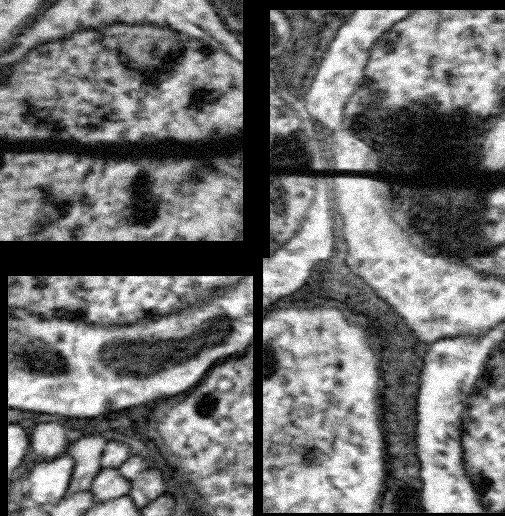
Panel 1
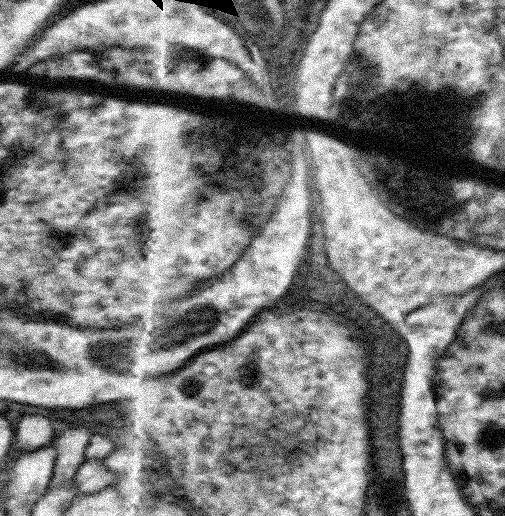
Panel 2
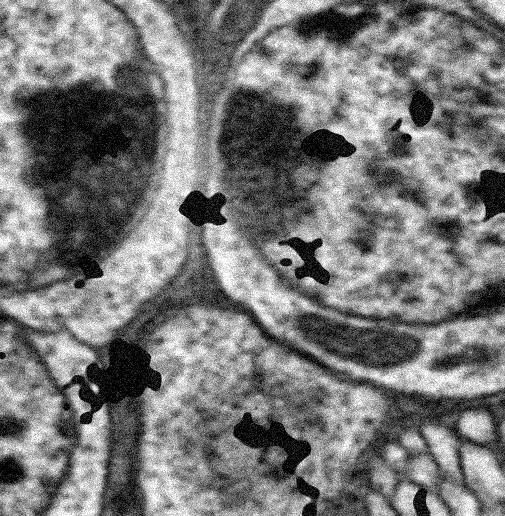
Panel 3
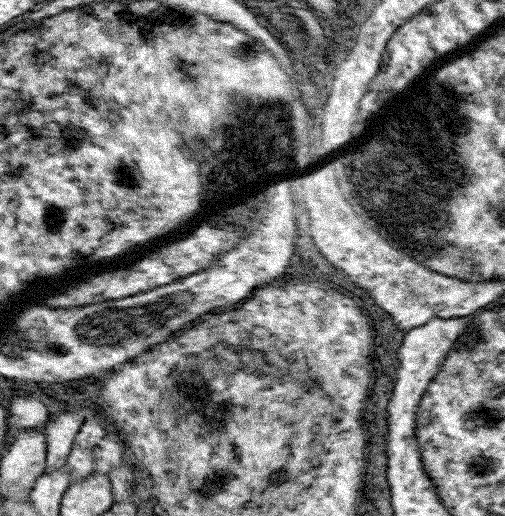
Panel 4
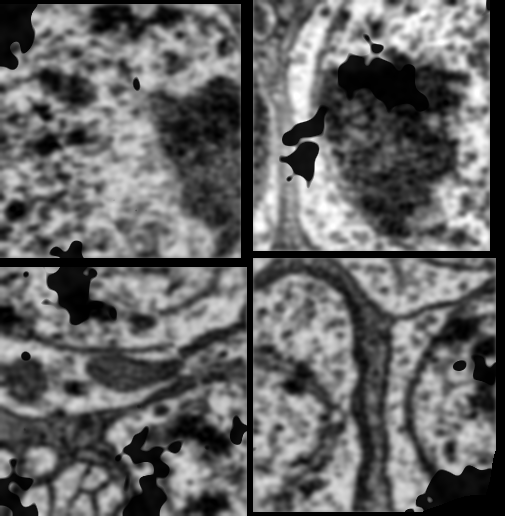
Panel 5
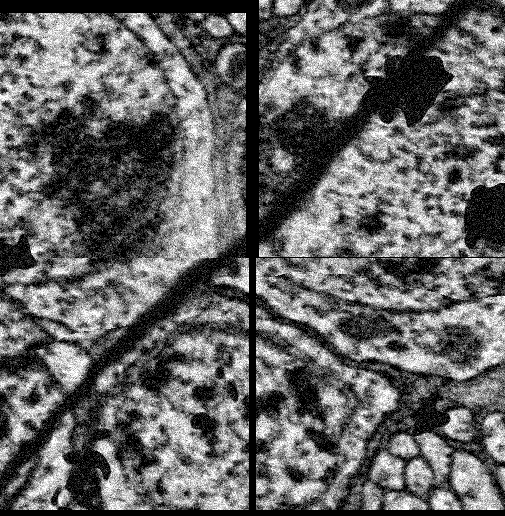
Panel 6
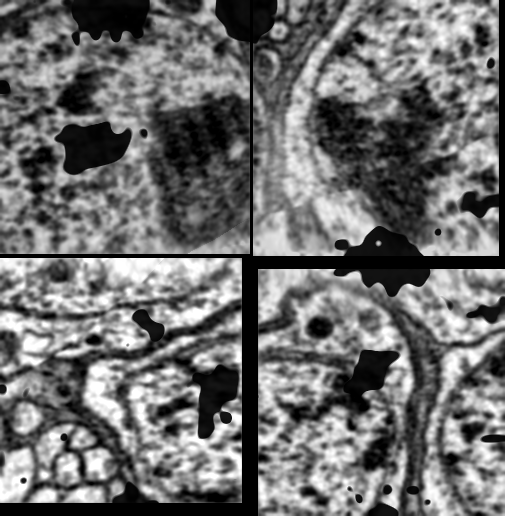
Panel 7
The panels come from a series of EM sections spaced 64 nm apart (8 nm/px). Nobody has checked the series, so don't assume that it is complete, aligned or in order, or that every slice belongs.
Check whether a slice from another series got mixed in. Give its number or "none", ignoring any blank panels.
none

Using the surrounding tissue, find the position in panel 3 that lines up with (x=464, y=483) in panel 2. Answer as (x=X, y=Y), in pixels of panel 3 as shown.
(x=47, y=490)

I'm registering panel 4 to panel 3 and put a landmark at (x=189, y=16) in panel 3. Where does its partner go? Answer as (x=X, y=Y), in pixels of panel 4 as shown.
(x=338, y=27)

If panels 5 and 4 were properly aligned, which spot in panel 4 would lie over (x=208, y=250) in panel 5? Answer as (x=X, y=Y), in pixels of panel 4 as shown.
(x=212, y=245)

